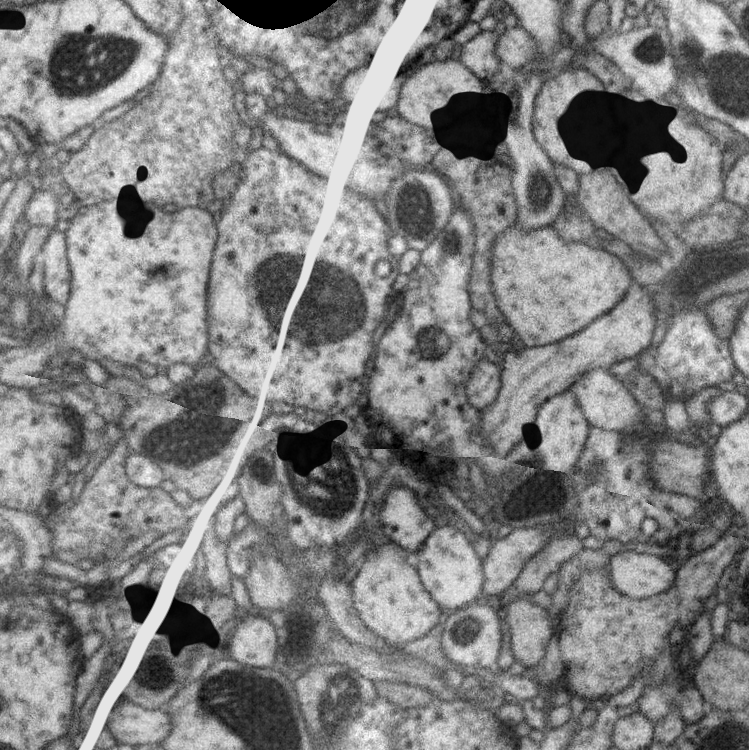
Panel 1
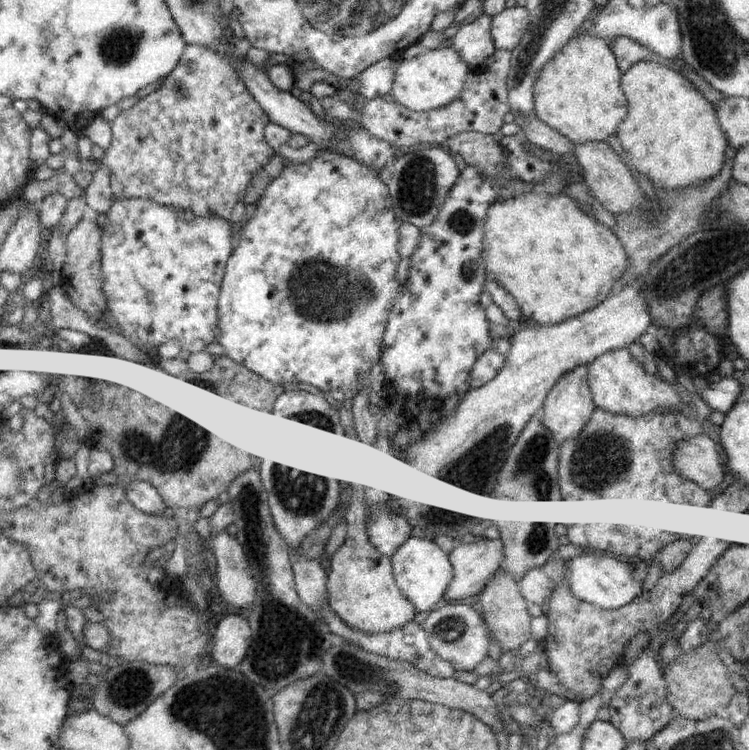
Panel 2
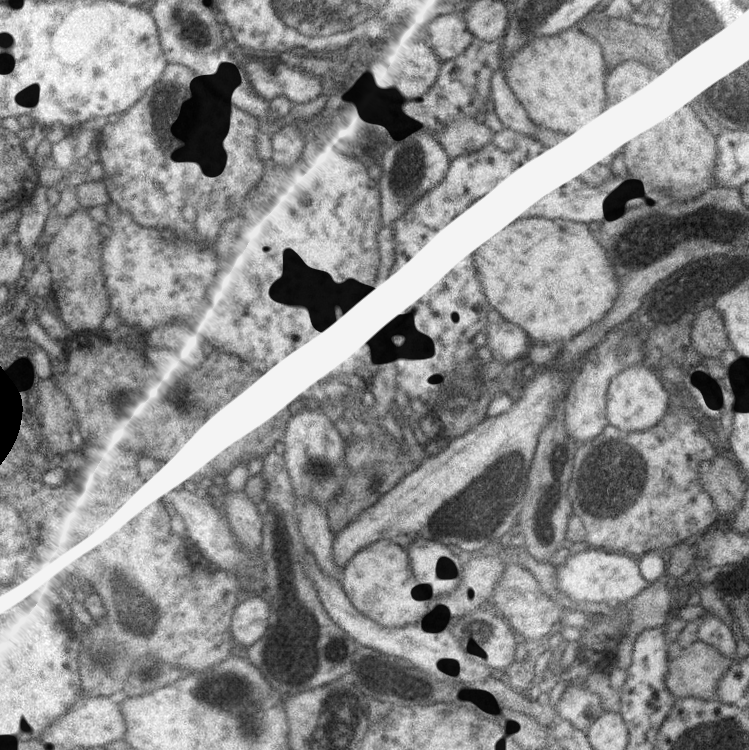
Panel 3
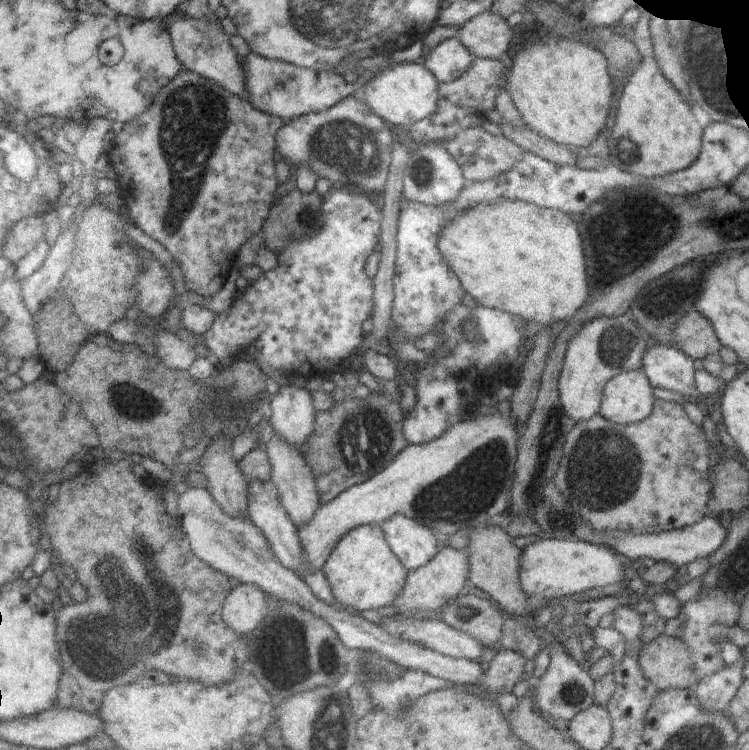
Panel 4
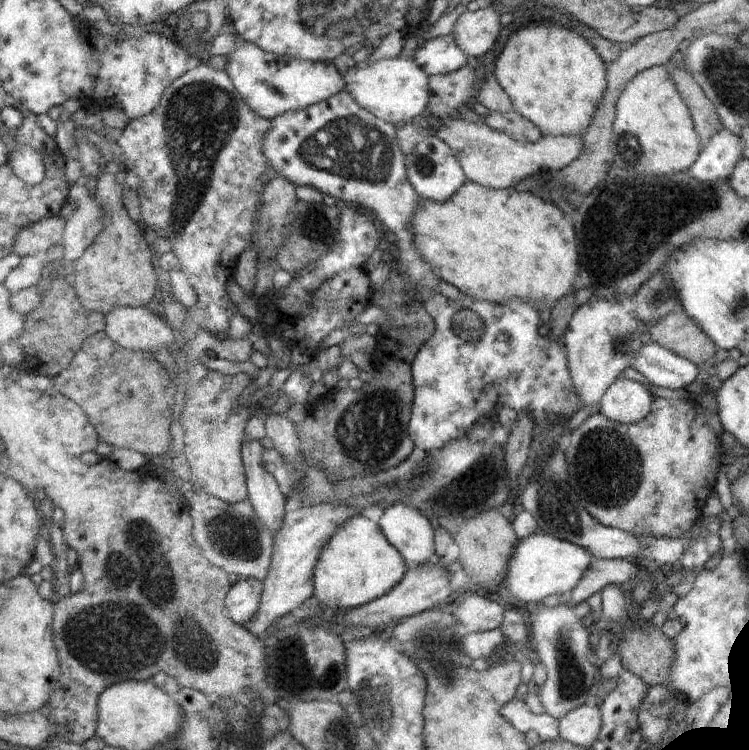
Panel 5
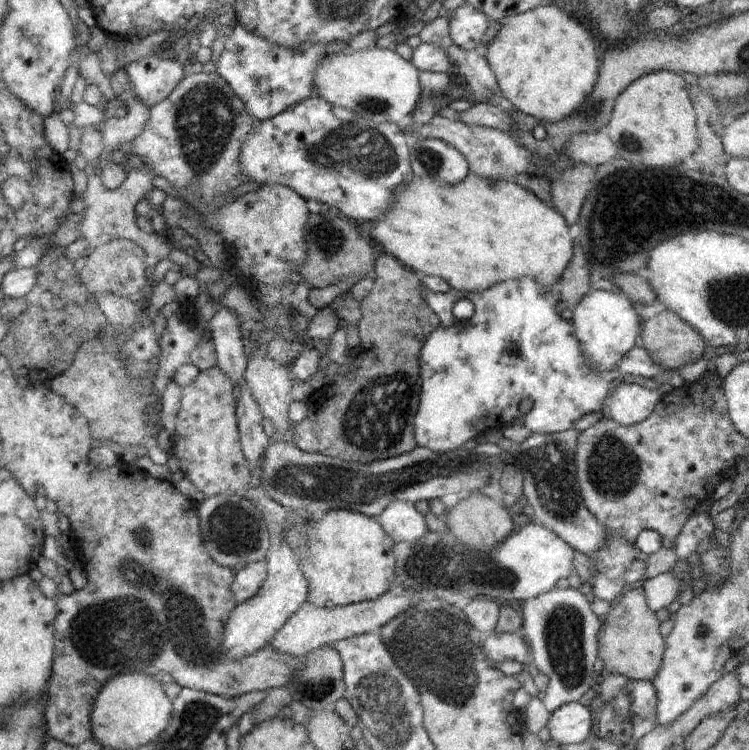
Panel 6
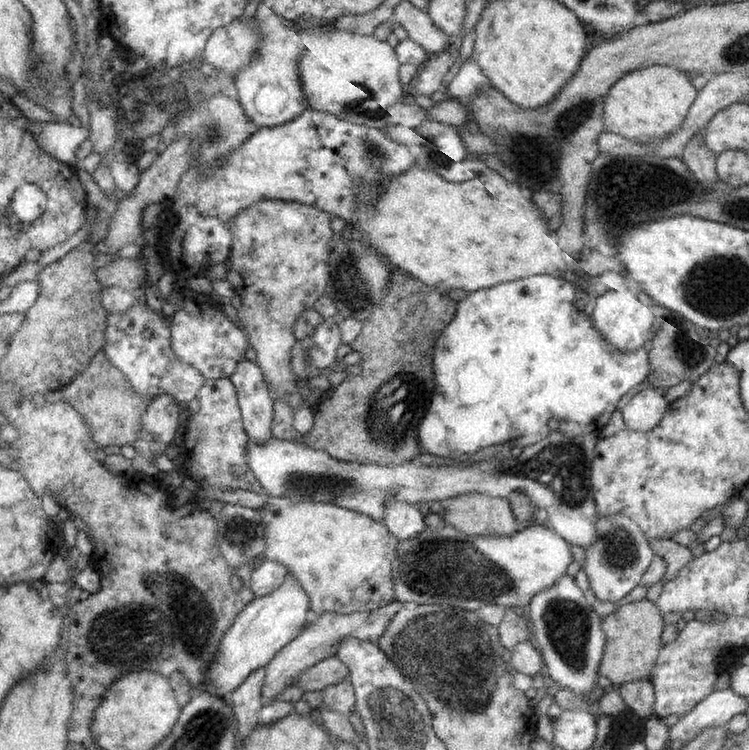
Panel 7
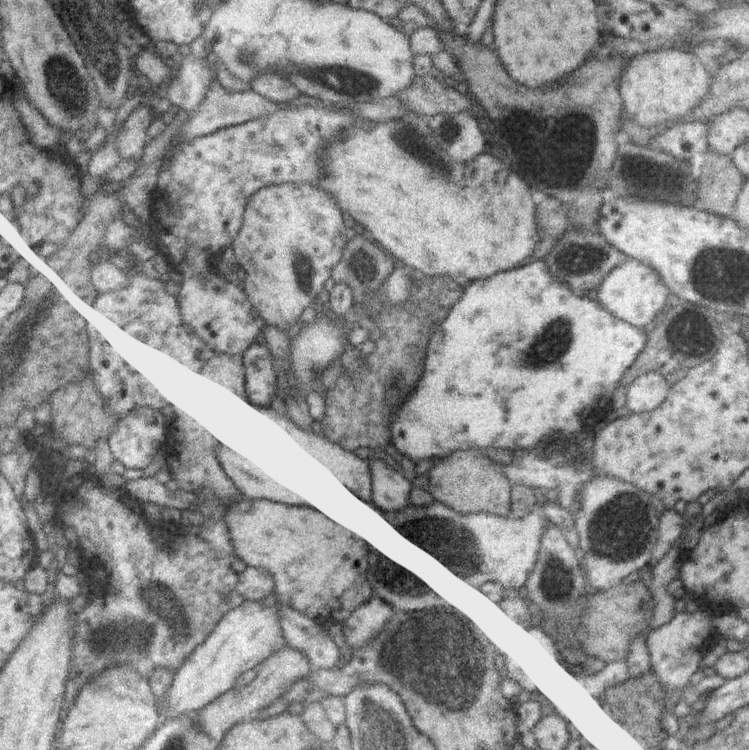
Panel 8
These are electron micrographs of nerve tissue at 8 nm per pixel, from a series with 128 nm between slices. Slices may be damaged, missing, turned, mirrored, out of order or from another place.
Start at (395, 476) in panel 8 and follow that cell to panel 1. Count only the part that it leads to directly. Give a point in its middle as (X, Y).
(449, 569)

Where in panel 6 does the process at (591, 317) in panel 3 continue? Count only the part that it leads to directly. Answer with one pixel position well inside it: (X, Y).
(477, 233)

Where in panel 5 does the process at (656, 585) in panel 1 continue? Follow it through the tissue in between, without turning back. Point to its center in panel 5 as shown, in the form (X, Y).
(544, 565)

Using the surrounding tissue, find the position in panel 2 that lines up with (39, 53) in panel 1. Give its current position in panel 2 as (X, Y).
(64, 34)

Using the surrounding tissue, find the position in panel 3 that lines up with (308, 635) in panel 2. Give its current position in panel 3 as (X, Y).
(324, 632)

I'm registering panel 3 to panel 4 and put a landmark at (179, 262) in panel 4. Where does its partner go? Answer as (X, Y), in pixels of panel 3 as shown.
(168, 255)

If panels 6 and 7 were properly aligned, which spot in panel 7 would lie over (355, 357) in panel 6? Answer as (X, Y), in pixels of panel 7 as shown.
(363, 364)

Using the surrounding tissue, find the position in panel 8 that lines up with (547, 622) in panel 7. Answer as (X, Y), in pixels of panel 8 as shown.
(548, 604)

